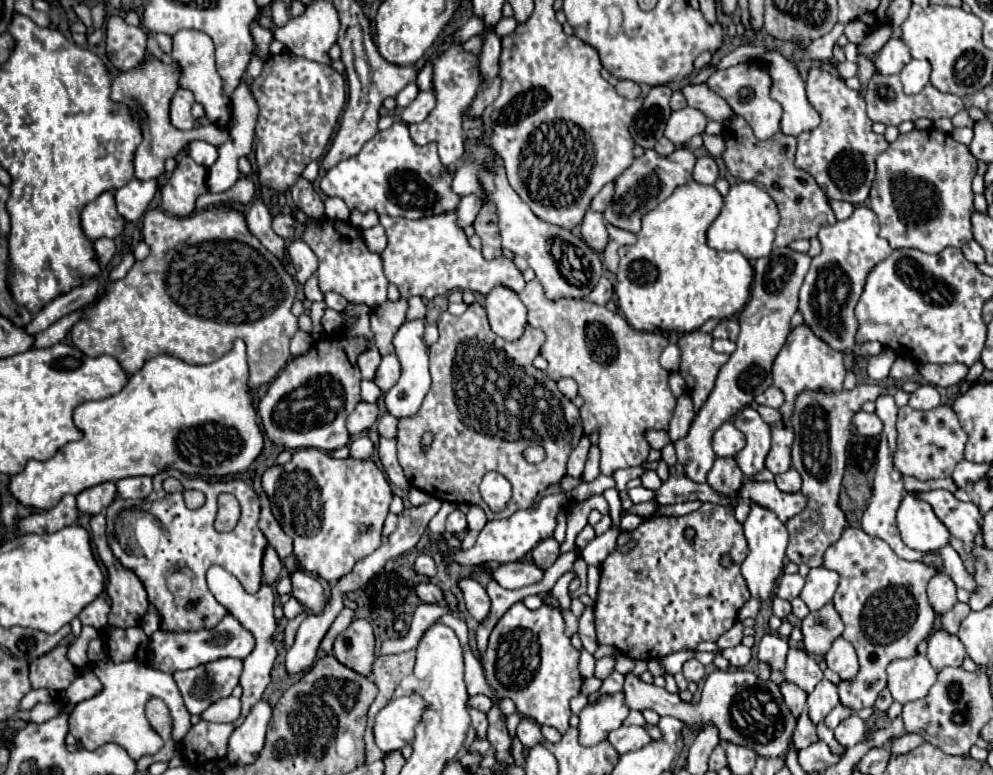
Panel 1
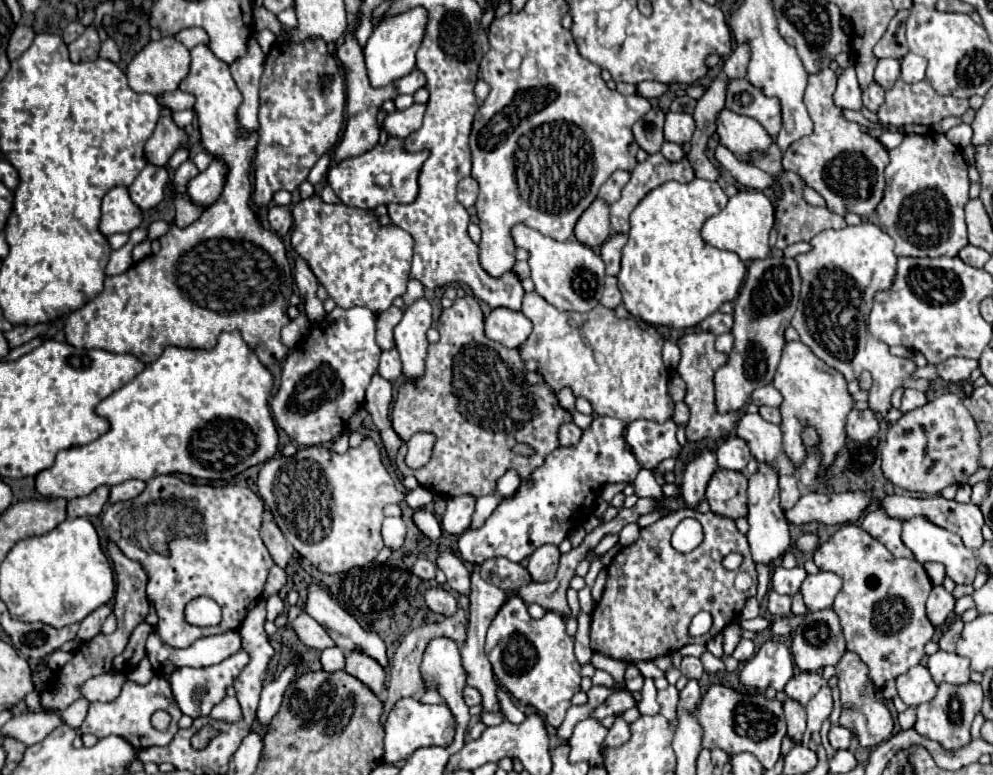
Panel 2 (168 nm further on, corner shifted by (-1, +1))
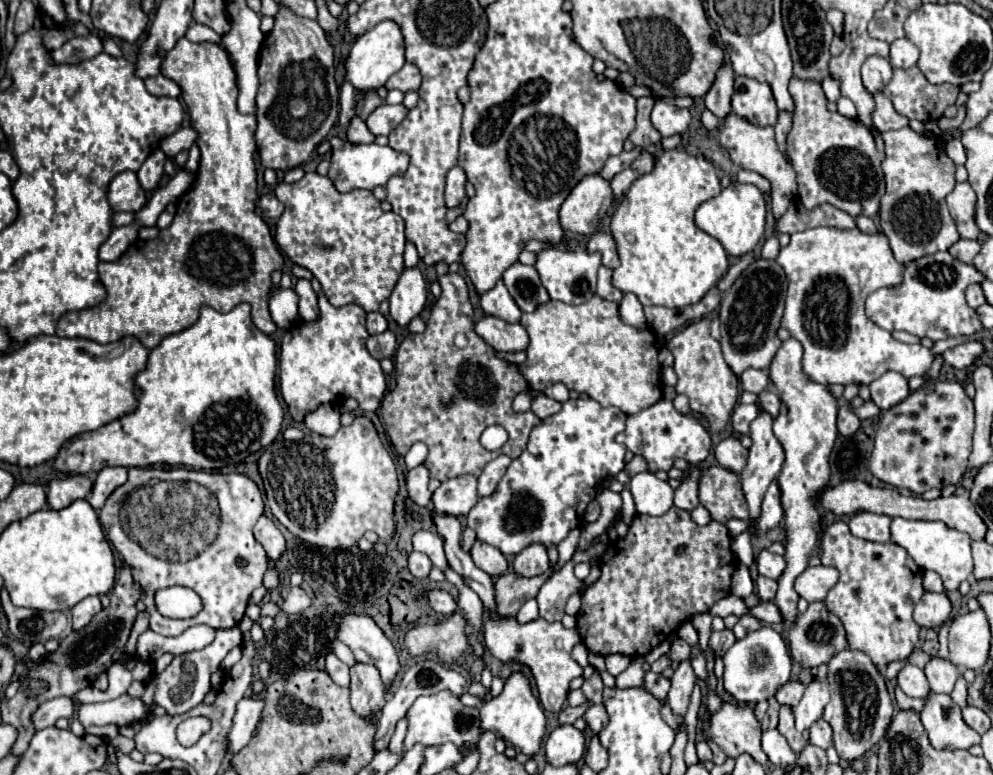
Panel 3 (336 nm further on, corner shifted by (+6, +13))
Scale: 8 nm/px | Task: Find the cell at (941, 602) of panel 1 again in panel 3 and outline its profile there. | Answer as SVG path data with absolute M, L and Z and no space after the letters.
M924 592L922 600L914 608L914 620L920 628L940 628L950 616L952 604L944 592Z

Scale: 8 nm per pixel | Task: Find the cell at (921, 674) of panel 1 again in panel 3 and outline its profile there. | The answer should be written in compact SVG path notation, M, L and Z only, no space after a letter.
M906 664L906 668L898 674L898 686L910 698L926 698L930 692L924 672L912 664Z

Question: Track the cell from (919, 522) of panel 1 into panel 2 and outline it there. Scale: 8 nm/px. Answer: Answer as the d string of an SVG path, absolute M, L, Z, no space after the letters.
M913 516L911 520L903 522L903 536L901 536L903 544L915 554L917 562L941 562L947 568L947 576L951 576L957 584L971 584L977 572L977 558L973 556L973 552L965 550L961 538L945 528L939 528L935 524L931 524L925 516Z

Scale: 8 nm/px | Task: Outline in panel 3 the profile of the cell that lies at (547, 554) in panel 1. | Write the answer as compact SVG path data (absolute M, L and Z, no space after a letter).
M530 544L528 548L524 548L514 558L514 570L516 570L516 574L526 576L526 578L540 576L540 574L548 572L550 564L548 564L546 548L542 544Z

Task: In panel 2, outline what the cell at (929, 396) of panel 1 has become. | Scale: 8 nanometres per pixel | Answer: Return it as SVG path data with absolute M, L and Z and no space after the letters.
M907 388L907 390L905 390L903 402L901 402L901 410L903 410L903 412L909 412L909 410L919 408L919 406L923 406L923 404L927 404L927 394L925 394L925 392L919 392L919 390L915 390L915 388Z

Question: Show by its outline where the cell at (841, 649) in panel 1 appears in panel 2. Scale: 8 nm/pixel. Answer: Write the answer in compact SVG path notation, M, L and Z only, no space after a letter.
M845 652L841 656L841 660L835 666L837 670L837 678L839 678L839 690L841 690L841 704L843 704L843 714L839 718L841 726L851 728L857 736L861 746L877 746L885 740L889 740L891 730L893 730L893 720L891 720L891 712L887 710L885 702L877 700L873 684L867 676L867 666L863 664L863 660L859 656L855 656L855 652Z

